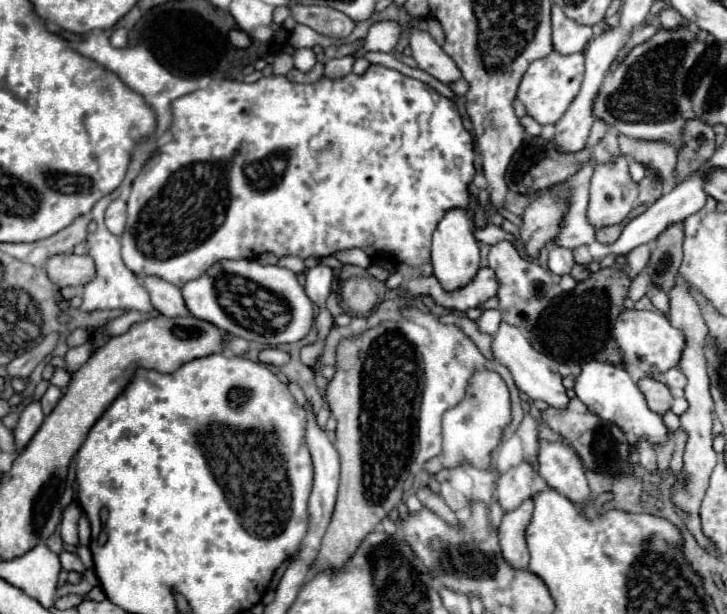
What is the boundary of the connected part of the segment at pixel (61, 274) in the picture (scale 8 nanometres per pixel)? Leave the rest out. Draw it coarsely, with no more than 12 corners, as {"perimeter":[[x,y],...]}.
{"perimeter":[[57,254],[45,270],[59,288],[95,278],[91,256]]}

